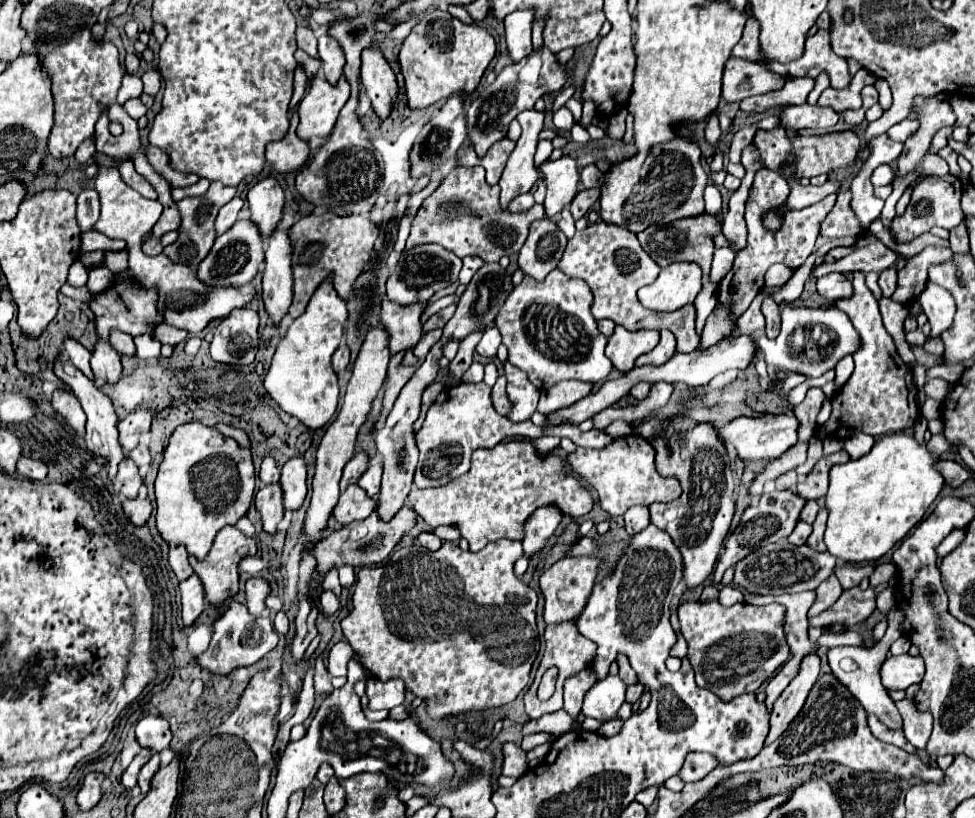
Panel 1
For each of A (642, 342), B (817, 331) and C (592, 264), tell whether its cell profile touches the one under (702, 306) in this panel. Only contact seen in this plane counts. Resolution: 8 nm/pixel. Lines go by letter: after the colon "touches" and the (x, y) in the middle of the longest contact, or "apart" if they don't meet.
A: apart
B: apart
C: touches (694, 320)

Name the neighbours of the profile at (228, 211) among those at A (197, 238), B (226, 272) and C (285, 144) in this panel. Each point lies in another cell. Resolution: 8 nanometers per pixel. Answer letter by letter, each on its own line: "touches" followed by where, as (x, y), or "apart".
A: touches (217, 214)
B: touches (227, 230)
C: apart

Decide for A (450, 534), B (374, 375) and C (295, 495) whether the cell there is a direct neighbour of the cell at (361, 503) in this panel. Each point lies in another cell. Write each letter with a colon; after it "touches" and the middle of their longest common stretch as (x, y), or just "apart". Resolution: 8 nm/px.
A: apart
B: touches (335, 504)
C: apart

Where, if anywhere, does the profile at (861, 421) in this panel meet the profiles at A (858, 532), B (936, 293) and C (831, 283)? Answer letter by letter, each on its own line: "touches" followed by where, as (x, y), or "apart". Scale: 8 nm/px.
A: touches (893, 433)
B: apart
C: touches (850, 297)

